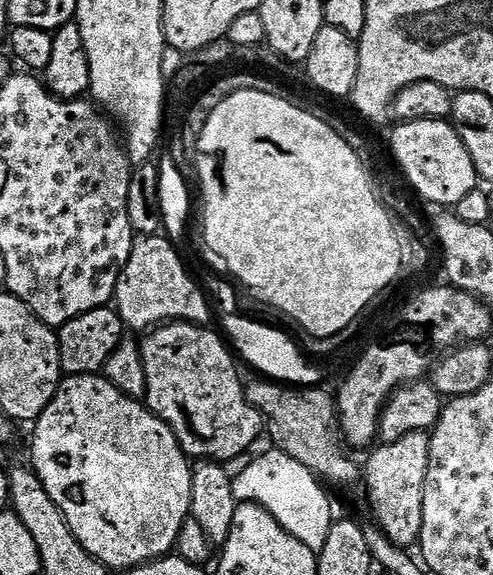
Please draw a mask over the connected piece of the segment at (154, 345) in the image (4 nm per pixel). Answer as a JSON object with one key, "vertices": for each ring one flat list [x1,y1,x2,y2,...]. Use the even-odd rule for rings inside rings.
{"vertices":[[173,322,165,324,155,330,149,331,147,335,143,337,142,343,139,345,141,360,145,366,145,392,146,392,146,403,148,409,151,412,155,412,161,420,165,420,170,426,170,430,178,438,180,448,184,451,185,456,189,458,199,458,204,462,223,462,230,458,238,458,243,452,249,451,253,446,252,443,259,438,260,432,265,431,266,425,264,417,261,416,259,410,248,401,248,393,246,391,245,381,240,381,240,372,236,369,236,360,232,357,230,349,224,345,225,337,221,335,219,331,211,332,211,327,201,326,199,324,190,324,187,322]]}

